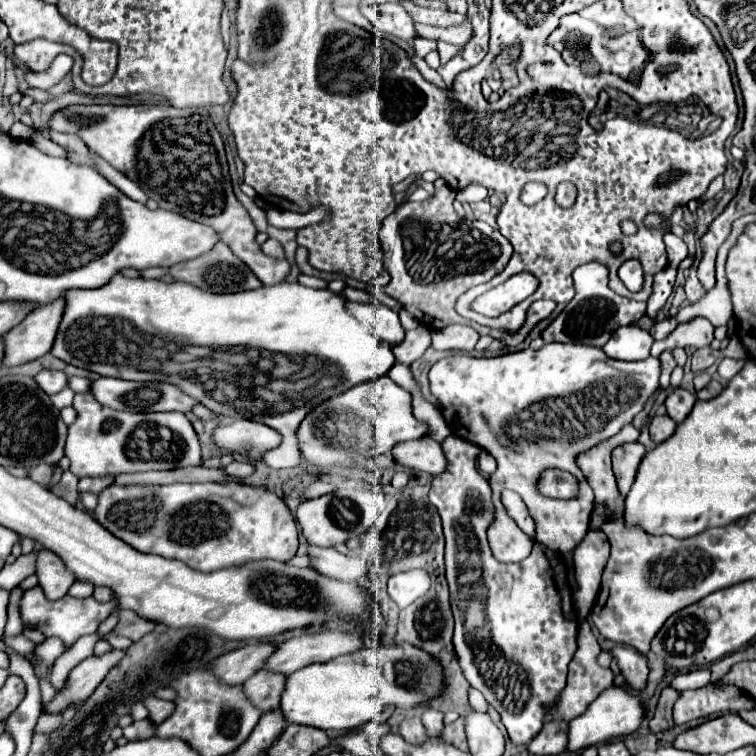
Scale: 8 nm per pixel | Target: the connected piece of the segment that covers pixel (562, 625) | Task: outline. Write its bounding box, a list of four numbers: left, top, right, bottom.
[430,436,578,744]

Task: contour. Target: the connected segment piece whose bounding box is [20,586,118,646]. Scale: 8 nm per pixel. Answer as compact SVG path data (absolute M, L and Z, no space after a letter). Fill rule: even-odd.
M40 586L26 590L22 600L20 600L20 614L24 620L24 626L30 628L38 628L42 630L46 636L58 636L60 640L64 640L66 646L72 646L80 636L86 634L94 634L98 630L98 626L114 612L114 608L118 608L118 598L110 600L110 604L102 604L98 600L90 598L72 598L72 596L64 596L62 600L48 600L42 592Z

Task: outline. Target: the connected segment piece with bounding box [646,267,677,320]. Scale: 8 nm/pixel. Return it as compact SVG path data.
M664 268L664 270L654 275L654 294L648 300L648 316L652 320L656 320L658 312L662 310L662 306L666 304L668 296L672 294L676 282L677 270L674 268Z

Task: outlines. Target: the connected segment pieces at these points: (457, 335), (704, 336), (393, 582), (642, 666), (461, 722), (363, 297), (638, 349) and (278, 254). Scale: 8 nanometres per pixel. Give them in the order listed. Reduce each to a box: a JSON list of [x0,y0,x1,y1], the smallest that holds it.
[[432,324,478,352],[652,318,714,356],[387,569,430,608],[612,646,648,690],[444,718,468,752],[342,286,374,304],[602,326,654,360],[262,238,284,258]]

